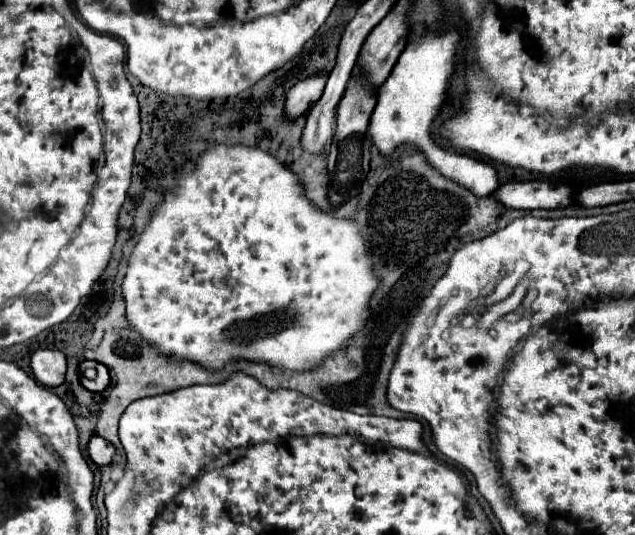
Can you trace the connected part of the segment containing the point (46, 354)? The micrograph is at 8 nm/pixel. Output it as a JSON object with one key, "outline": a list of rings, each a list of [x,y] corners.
{"outline":[[[36,350],[32,354],[32,372],[44,386],[60,386],[66,374],[66,356],[60,350]]]}

